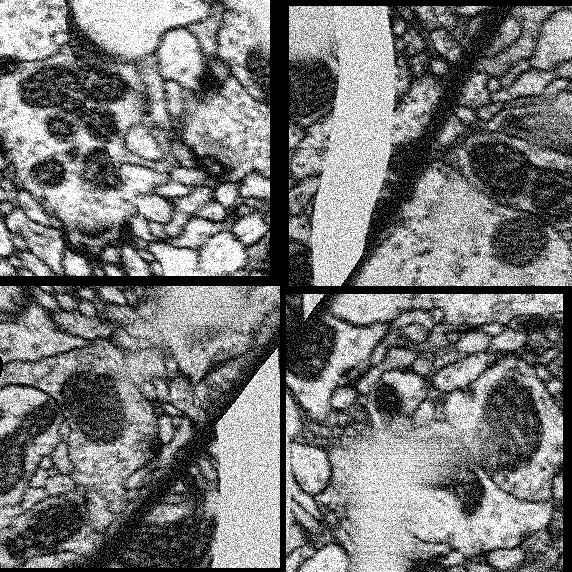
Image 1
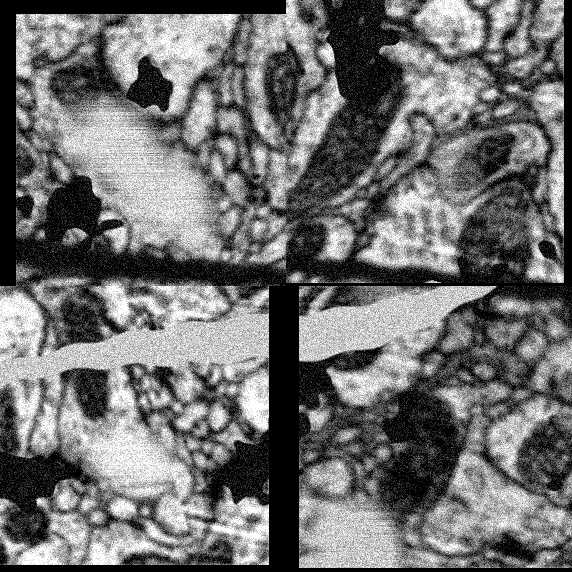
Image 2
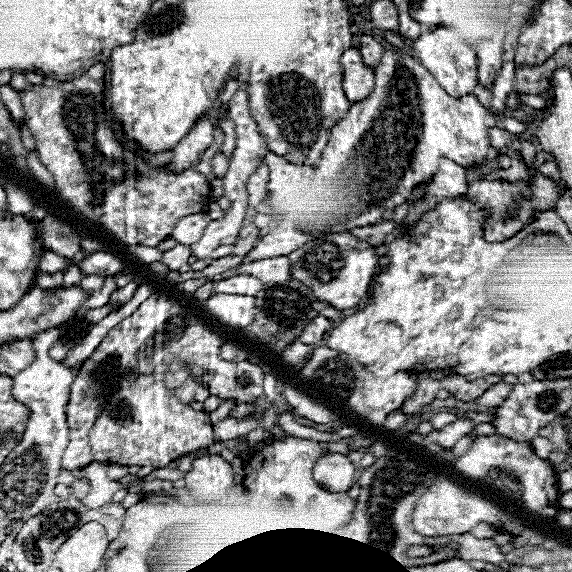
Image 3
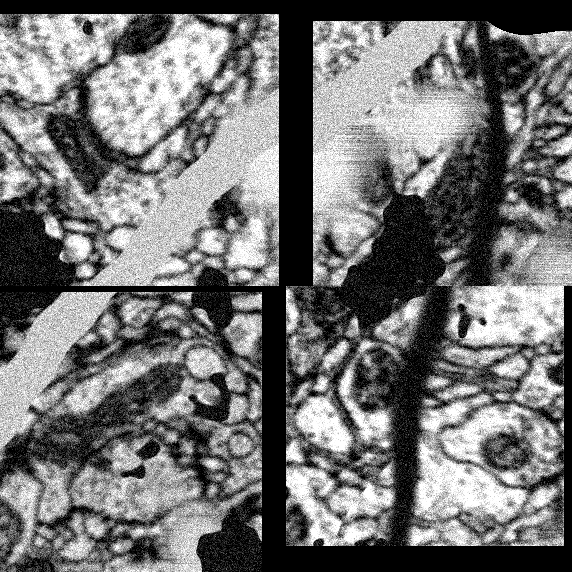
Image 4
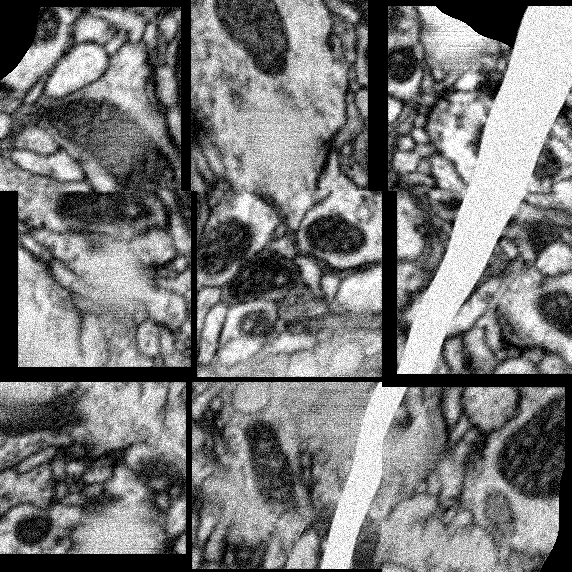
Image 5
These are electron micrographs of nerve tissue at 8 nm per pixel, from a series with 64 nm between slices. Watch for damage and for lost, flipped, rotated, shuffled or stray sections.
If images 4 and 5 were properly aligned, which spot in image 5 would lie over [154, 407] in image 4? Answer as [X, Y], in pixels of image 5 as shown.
[284, 447]

